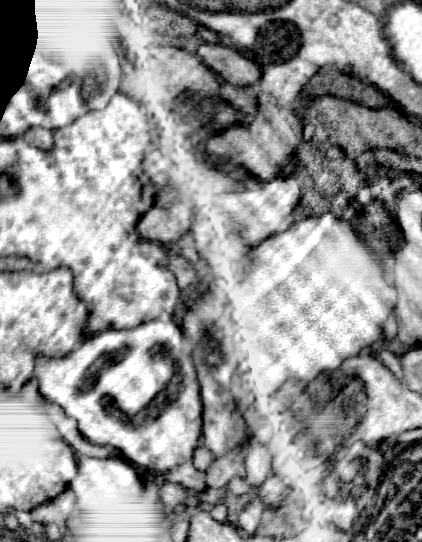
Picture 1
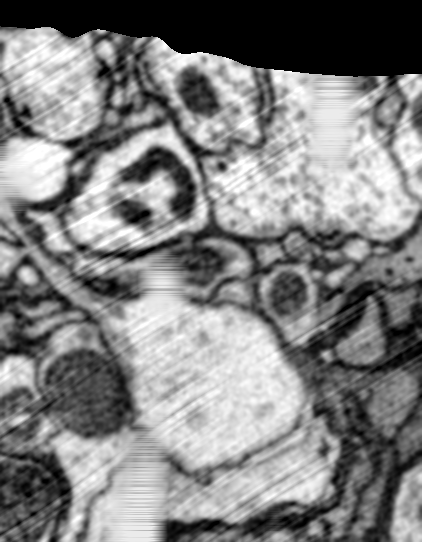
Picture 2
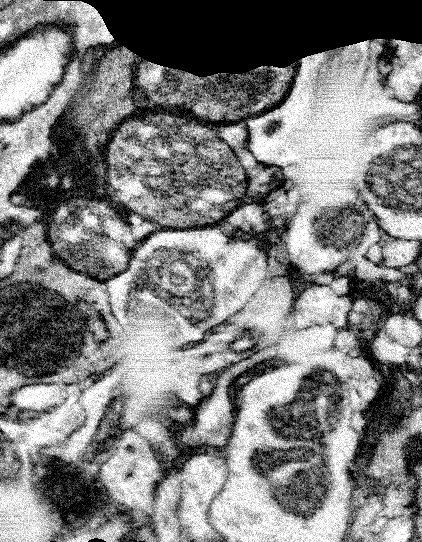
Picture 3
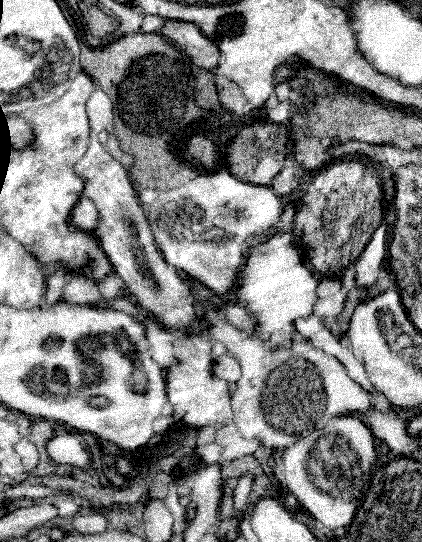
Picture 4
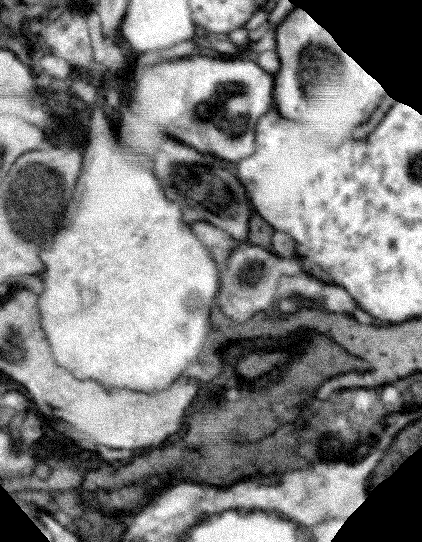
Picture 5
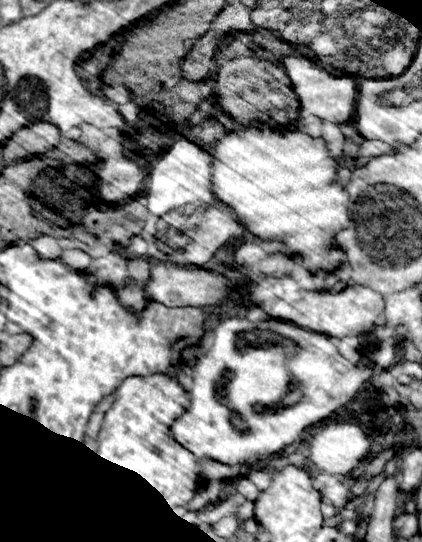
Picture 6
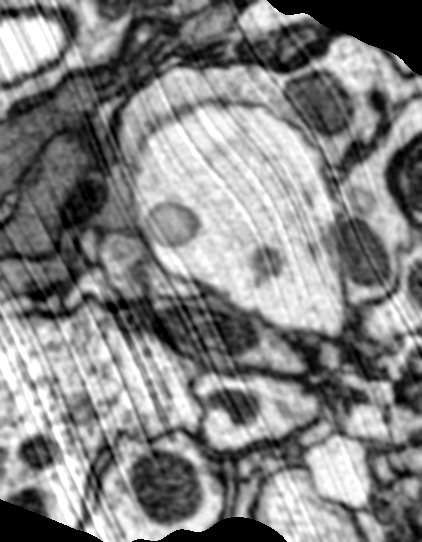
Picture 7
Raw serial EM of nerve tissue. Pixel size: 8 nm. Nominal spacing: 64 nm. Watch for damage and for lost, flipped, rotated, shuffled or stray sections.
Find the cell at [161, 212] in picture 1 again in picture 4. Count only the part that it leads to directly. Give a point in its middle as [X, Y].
[87, 215]

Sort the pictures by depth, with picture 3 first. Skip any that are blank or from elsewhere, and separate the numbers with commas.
3, 4, 6, 1, 2, 5, 7

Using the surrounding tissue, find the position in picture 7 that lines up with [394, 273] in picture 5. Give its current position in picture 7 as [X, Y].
[22, 360]

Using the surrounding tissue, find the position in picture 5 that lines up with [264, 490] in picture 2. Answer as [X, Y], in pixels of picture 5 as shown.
[86, 402]

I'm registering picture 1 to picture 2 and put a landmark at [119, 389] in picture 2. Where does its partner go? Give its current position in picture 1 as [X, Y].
[322, 383]

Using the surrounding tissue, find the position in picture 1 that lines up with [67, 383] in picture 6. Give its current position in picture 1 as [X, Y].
[34, 212]

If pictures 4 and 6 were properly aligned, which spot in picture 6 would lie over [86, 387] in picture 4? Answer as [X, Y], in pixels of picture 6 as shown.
[276, 394]

